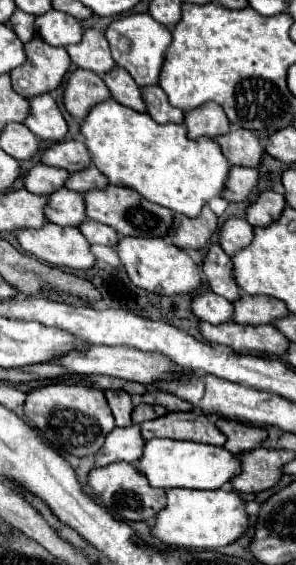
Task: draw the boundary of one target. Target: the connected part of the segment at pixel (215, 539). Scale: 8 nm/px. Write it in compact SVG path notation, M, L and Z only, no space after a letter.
M165 490L167 504L155 514L151 536L175 548L219 548L235 542L247 530L243 500L233 490Z

